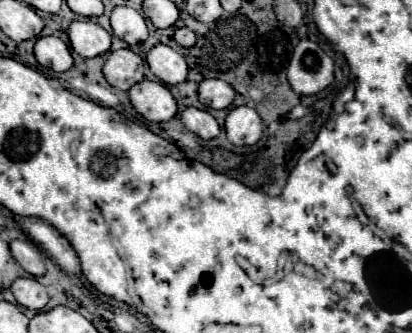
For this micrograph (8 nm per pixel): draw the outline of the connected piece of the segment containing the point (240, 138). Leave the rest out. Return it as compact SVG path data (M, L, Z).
M241 105L229 111L229 117L225 119L225 131L229 123L229 135L227 139L233 145L255 145L261 139L263 123L255 109Z

